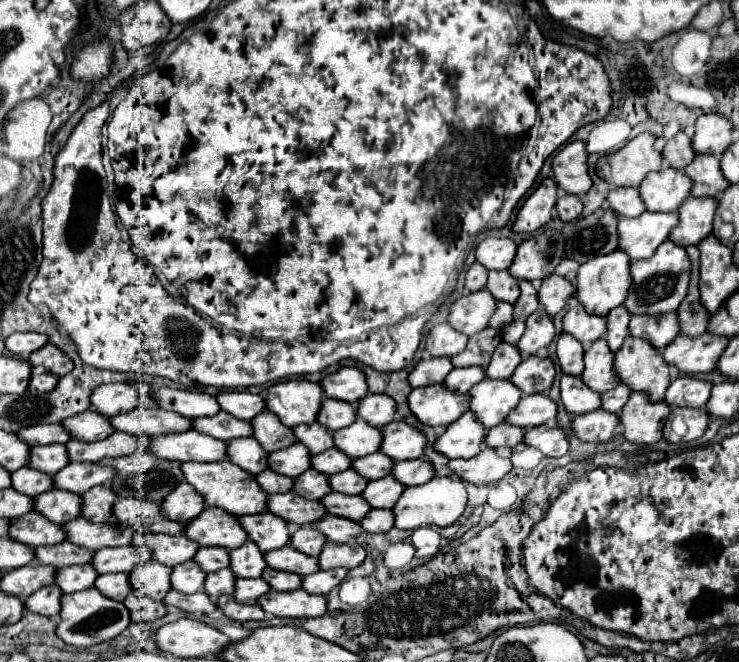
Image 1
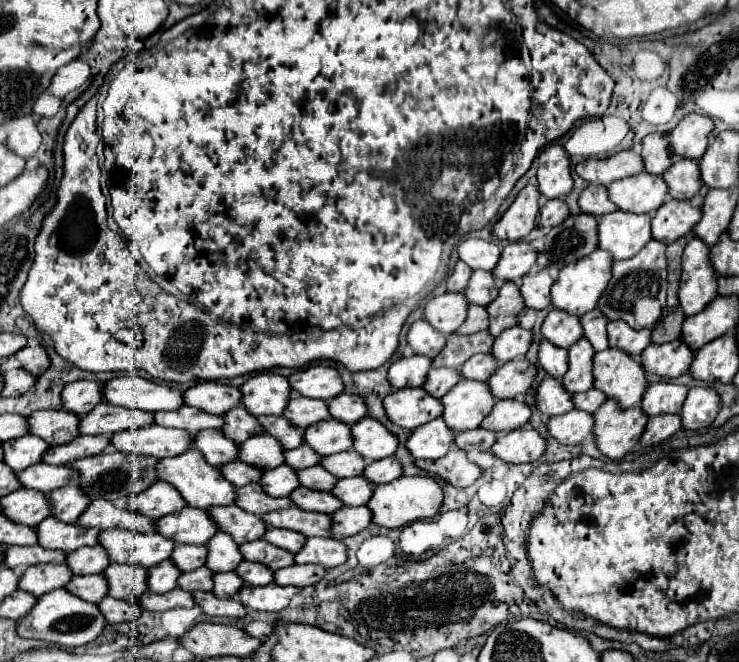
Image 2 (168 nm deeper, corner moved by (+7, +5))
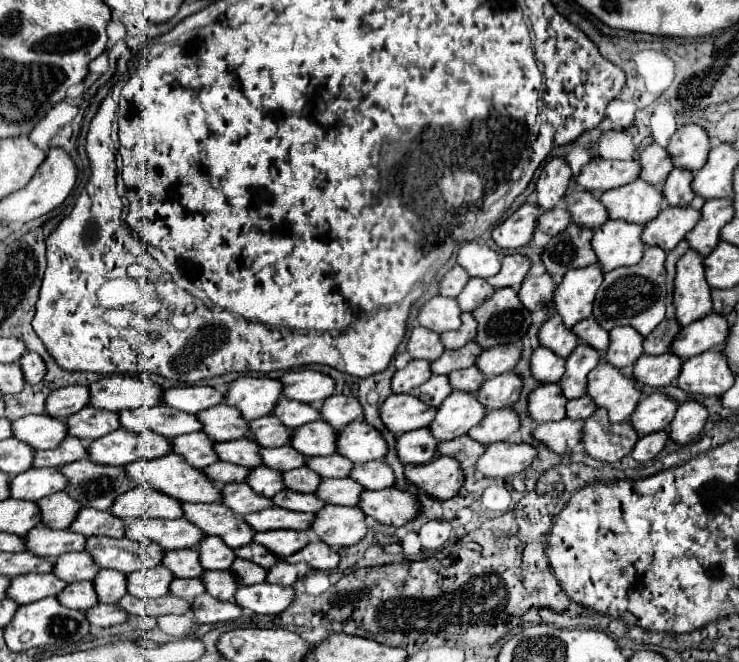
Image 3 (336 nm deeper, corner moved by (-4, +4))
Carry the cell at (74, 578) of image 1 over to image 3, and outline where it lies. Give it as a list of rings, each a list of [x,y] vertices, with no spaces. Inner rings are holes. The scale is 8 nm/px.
[[[53,572],[23,574],[23,576],[13,578],[11,588],[7,590],[7,596],[19,604],[31,604],[31,602],[37,602],[47,596],[57,596],[65,586],[67,584],[61,578],[53,576]]]

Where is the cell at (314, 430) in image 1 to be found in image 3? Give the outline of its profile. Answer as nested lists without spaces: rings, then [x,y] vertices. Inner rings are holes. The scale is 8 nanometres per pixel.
[[[263,416],[259,420],[251,420],[249,428],[257,440],[259,446],[263,448],[279,448],[279,446],[291,446],[293,440],[293,430],[287,428],[277,416]]]

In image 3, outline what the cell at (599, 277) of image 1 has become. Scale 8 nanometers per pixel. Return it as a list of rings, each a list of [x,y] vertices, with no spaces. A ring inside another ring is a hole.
[[[601,264],[587,268],[571,268],[555,292],[555,308],[563,318],[565,326],[575,326],[579,320],[593,314],[595,294],[603,282]]]

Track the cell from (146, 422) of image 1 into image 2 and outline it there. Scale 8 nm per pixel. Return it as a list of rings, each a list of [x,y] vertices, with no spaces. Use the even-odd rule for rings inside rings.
[[[100,403],[92,411],[88,411],[88,415],[80,417],[80,433],[112,437],[118,431],[132,427],[146,427],[150,423],[154,423],[152,413]]]

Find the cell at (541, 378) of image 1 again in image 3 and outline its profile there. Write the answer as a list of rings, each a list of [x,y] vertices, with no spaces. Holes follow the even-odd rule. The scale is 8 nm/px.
[[[505,372],[503,376],[487,378],[483,382],[483,388],[479,388],[477,396],[487,404],[489,410],[495,408],[507,408],[513,406],[523,390],[523,378],[515,372]]]

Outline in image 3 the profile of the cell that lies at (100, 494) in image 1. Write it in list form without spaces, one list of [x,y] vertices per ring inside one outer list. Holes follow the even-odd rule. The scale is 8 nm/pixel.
[[[57,492],[39,500],[39,508],[43,512],[43,524],[55,530],[67,530],[83,508],[81,502],[69,496],[69,492]]]

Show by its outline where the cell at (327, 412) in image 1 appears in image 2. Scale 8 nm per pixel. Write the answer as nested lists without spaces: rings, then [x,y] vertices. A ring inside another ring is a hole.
[[[292,395],[288,401],[288,407],[284,409],[284,417],[290,419],[294,427],[306,429],[316,421],[328,419],[328,405],[320,399],[308,399],[302,395]]]

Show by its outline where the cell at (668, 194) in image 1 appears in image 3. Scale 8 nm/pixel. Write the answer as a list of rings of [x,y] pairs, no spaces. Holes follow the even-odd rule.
[[[637,178],[631,184],[603,192],[601,200],[609,210],[609,218],[647,224],[659,214],[665,196],[661,188]]]

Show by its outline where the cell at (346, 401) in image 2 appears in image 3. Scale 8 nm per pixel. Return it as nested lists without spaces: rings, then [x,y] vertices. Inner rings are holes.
[[[333,394],[321,406],[321,418],[329,422],[335,430],[343,430],[355,418],[363,418],[363,408],[359,400],[355,400],[355,396]]]

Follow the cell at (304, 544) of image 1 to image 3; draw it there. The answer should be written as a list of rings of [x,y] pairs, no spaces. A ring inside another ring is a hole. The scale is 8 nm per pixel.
[[[269,530],[269,532],[255,534],[255,542],[263,544],[279,558],[287,558],[287,556],[299,552],[301,548],[305,548],[309,544],[309,540],[311,540],[311,536],[307,532],[299,532],[299,530]]]

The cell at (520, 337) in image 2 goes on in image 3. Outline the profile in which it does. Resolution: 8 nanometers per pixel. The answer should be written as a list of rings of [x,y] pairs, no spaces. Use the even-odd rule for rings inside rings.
[[[499,344],[495,348],[489,348],[479,356],[477,366],[487,376],[499,376],[503,372],[511,372],[517,362],[521,360],[521,348],[515,344]]]

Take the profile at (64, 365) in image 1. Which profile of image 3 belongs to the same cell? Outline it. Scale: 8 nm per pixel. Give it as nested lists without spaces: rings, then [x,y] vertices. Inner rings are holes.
[[[27,352],[27,354],[21,358],[21,370],[23,370],[23,374],[25,374],[27,384],[39,384],[39,382],[43,380],[43,376],[47,374],[45,362],[39,358],[37,352]]]

